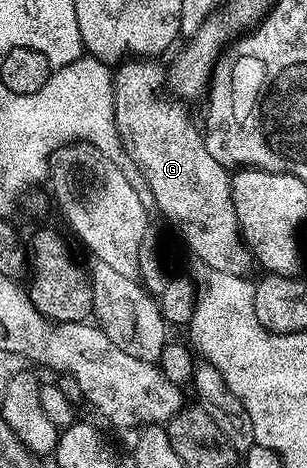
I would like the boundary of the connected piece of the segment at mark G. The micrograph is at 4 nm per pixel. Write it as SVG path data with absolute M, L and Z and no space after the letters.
M137 56L132 60L125 60L116 67L113 75L114 80L114 114L115 124L118 128L118 134L121 137L121 142L125 146L128 155L132 157L132 161L136 163L140 177L145 177L145 182L149 185L149 190L153 193L153 198L157 201L157 206L177 225L177 230L181 233L183 241L189 245L189 250L202 262L205 266L210 266L208 269L214 274L226 274L227 276L249 276L252 275L252 270L255 270L255 259L253 254L245 244L244 238L241 237L241 229L239 228L239 220L235 216L235 204L233 203L233 183L231 174L226 167L219 164L219 160L215 160L215 156L211 156L211 152L207 152L205 140L202 131L195 123L189 119L189 114L184 110L180 101L174 100L172 97L161 98L161 89L166 89L167 86L167 70L166 67L161 67L157 60L146 60L144 57Z

